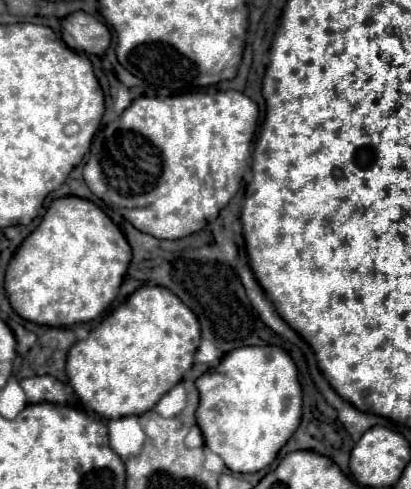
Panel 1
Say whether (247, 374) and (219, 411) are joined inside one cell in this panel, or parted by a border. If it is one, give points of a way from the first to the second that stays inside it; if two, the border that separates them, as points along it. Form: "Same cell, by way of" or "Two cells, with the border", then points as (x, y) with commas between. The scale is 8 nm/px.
Same cell, by way of (236, 407)

